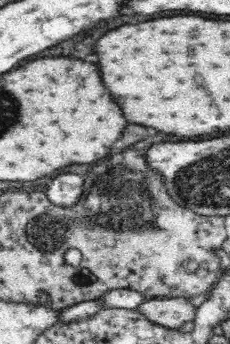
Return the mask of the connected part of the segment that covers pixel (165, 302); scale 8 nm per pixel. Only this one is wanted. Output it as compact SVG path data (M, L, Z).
M186 296L150 298L139 309L150 320L168 328L180 328L195 319L198 308Z

